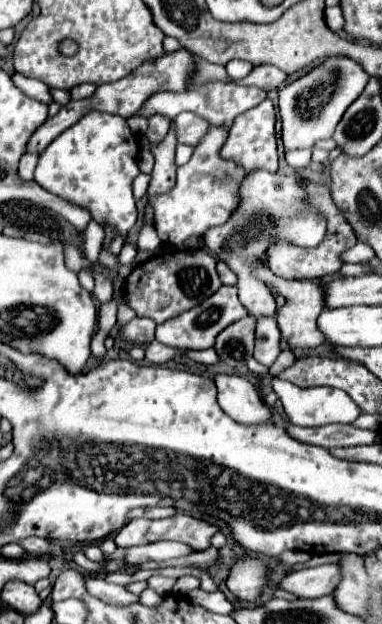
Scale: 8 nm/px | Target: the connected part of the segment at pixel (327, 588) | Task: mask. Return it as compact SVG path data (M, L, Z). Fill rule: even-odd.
M319 565L283 577L279 587L293 593L299 599L317 599L331 595L339 581L341 581L339 565Z

